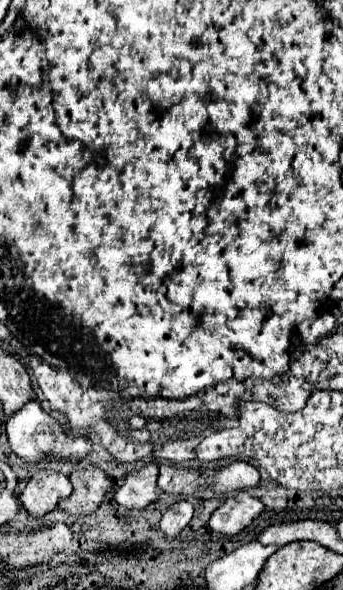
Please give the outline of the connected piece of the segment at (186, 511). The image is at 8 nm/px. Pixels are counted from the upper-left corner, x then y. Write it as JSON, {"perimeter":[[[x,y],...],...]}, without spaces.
{"perimeter":[[[189,500],[175,502],[161,518],[161,530],[167,538],[175,538],[191,520],[193,516],[193,504]]]}

